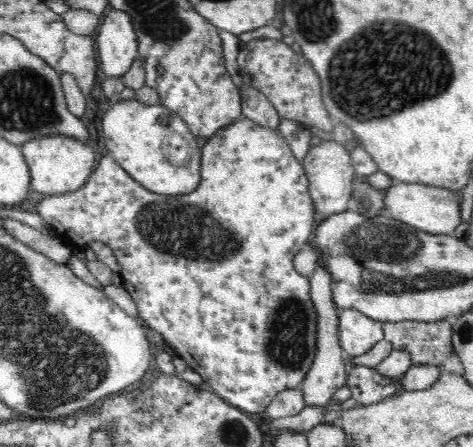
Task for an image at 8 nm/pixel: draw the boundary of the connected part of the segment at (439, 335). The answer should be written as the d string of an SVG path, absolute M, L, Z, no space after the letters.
M402 320L398 323L383 322L383 340L394 350L405 351L412 364L440 366L453 353L451 325L446 320L425 323L419 320Z

